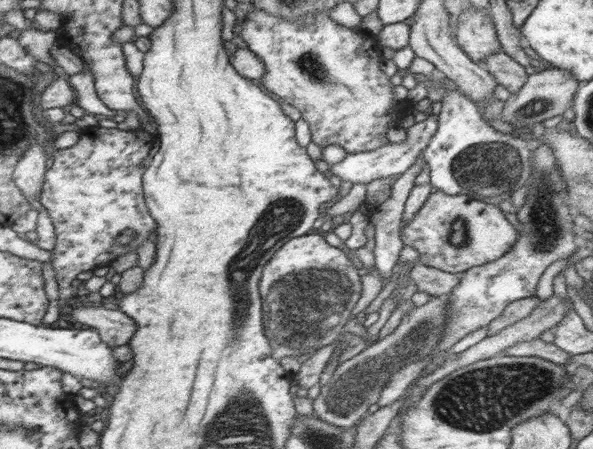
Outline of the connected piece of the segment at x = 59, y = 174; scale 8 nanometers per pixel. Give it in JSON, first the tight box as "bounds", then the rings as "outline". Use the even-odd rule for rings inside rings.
{"bounds":[40,126,157,306],"outline":[[[94,126],[82,131],[78,142],[70,148],[56,150],[56,162],[46,171],[44,185],[40,194],[40,202],[47,210],[53,222],[56,233],[56,244],[51,250],[54,260],[51,262],[55,272],[55,279],[59,286],[59,306],[64,306],[72,296],[72,280],[92,268],[102,267],[112,263],[127,252],[137,250],[156,234],[157,224],[151,217],[143,194],[143,175],[147,167],[143,167],[142,160],[150,157],[152,142],[143,142],[136,135],[136,131],[101,128]],[[122,230],[133,230],[136,240],[128,246],[114,246],[114,239]]]}

